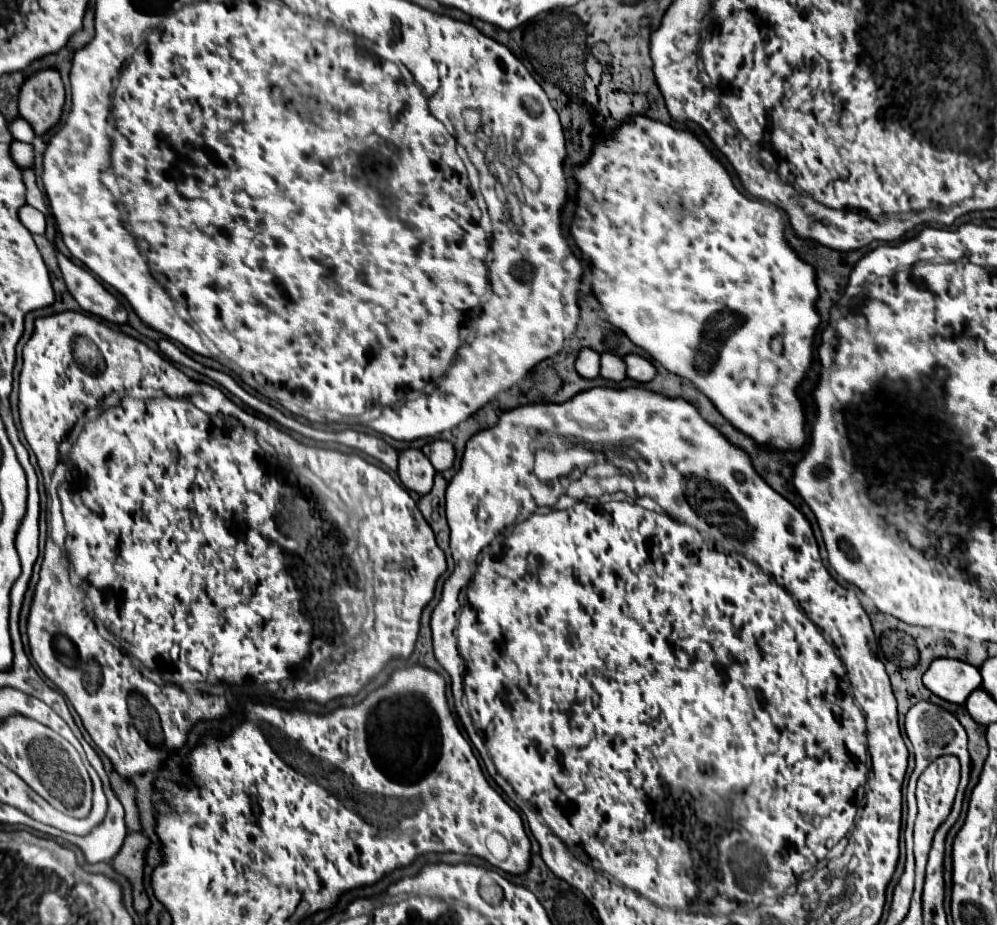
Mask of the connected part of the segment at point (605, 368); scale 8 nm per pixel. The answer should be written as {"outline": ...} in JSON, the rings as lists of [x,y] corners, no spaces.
{"outline":[[[601,354],[601,376],[605,380],[621,382],[625,378],[625,362],[615,354]]]}

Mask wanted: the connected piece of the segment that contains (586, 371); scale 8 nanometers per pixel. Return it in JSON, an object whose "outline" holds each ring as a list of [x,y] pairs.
{"outline":[[[583,348],[577,356],[575,370],[583,378],[597,378],[599,376],[599,354],[589,348]]]}

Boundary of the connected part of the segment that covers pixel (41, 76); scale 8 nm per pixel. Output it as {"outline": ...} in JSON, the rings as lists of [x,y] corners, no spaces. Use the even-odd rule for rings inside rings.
{"outline":[[[55,68],[33,72],[19,90],[19,114],[33,126],[35,134],[45,134],[61,118],[65,88]]]}

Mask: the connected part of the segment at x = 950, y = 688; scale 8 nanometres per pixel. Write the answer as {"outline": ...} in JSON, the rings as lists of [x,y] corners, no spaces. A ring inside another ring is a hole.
{"outline":[[[937,658],[931,662],[927,672],[923,674],[923,686],[953,704],[963,704],[967,696],[981,686],[981,674],[975,666],[951,660],[951,658]]]}

